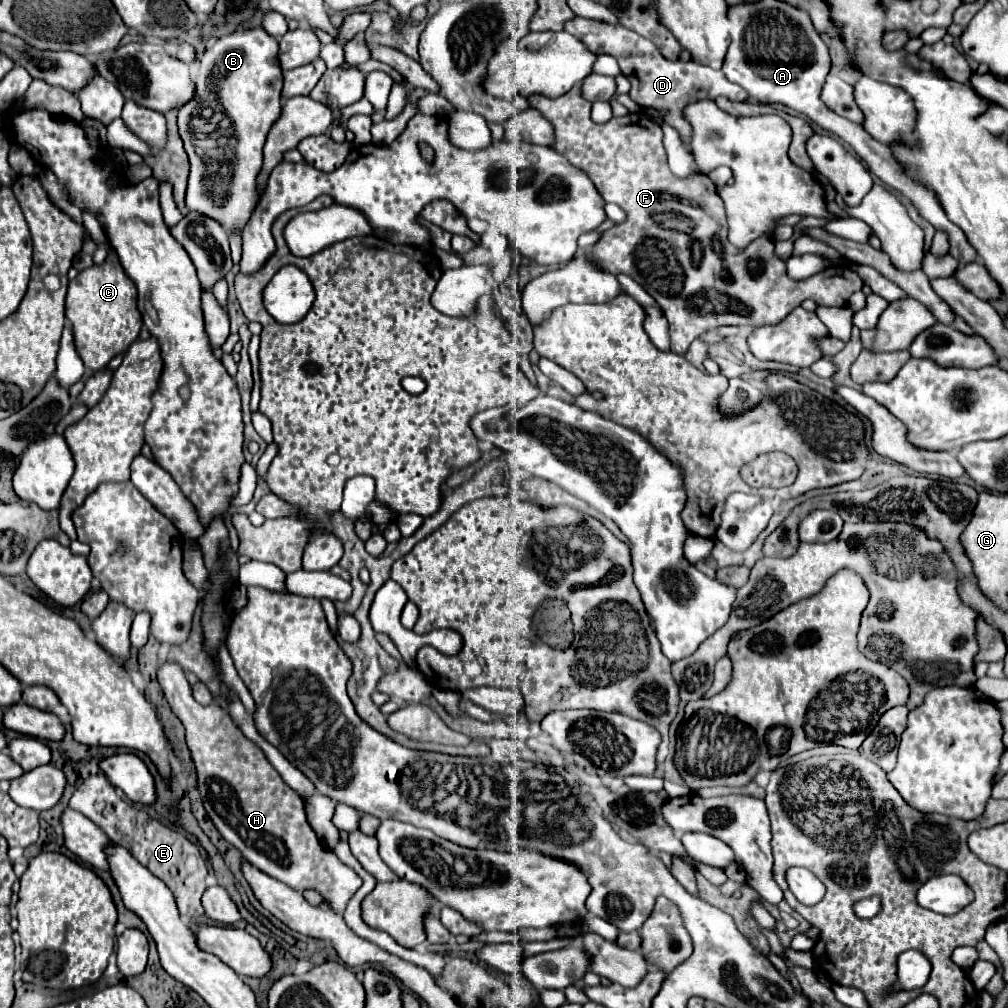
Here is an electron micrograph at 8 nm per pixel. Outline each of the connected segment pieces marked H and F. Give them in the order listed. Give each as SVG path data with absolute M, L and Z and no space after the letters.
M162 662L158 668L158 682L160 682L164 696L170 702L172 710L176 712L176 716L182 720L182 724L186 728L186 742L188 742L188 748L192 752L192 760L194 760L194 766L198 772L198 788L200 788L200 794L204 800L204 808L206 808L208 816L212 818L214 826L218 828L218 832L222 834L222 838L226 842L230 842L232 846L236 846L242 852L242 856L252 866L260 868L264 874L288 884L290 888L294 888L298 892L308 890L308 888L318 890L322 894L322 898L330 902L330 908L336 910L338 914L342 914L348 900L362 886L362 880L352 868L348 868L344 862L340 862L336 854L328 852L320 844L314 830L306 822L304 800L282 782L280 774L270 766L264 752L254 742L250 742L240 732L238 726L234 726L234 720L228 716L228 712L224 708L220 708L218 704L202 706L194 700L190 684L188 684L186 674L180 664Z
M580 84L560 98L546 98L536 94L530 96L528 102L544 118L548 118L548 122L552 122L556 132L554 150L566 156L570 164L586 172L606 202L614 202L626 212L626 220L616 228L604 232L596 244L586 248L586 256L604 272L610 272L614 276L630 276L658 302L668 320L672 352L686 354L694 338L716 326L772 326L782 322L806 298L814 300L820 306L842 308L856 290L862 290L864 284L860 276L846 266L830 266L820 272L822 276L814 274L806 280L788 278L786 264L774 254L774 240L770 236L760 236L744 248L746 252L734 248L726 238L724 202L718 196L714 182L702 174L690 176L686 180L676 178L666 164L666 152L662 148L662 128L656 126L646 114L636 112L622 118L612 118L606 124L594 124L590 120L592 104L580 96Z

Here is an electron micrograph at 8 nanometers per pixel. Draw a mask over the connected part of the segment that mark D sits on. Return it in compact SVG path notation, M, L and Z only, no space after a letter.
M574 18L566 24L566 32L576 36L590 52L604 52L604 54L610 54L612 58L616 58L622 74L632 84L630 98L634 102L638 102L640 106L650 106L654 110L662 110L664 122L678 130L680 140L686 148L690 148L690 140L692 140L692 126L684 118L684 108L688 104L694 104L702 98L718 98L718 96L728 96L730 100L748 100L748 94L744 92L744 88L726 80L726 76L720 70L712 70L712 68L696 64L692 60L690 62L666 60L650 40L638 36L636 32L632 32L620 24L610 26L610 24L600 24L598 20Z

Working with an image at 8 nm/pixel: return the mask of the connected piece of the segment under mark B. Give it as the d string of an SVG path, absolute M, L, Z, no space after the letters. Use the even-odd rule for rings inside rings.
M264 28L236 30L222 36L208 48L200 60L200 70L196 78L196 100L178 110L178 130L184 140L184 148L190 156L190 178L186 192L186 206L196 212L204 212L224 224L226 230L242 228L254 206L258 204L256 194L256 174L262 168L262 148L268 128L280 116L282 108L282 70L276 64L278 42Z

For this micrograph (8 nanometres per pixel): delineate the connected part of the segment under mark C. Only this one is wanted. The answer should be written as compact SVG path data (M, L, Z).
M108 250L102 266L90 266L70 280L66 296L66 320L72 326L76 350L84 366L92 372L106 368L116 354L126 352L128 346L138 338L142 316L136 308L136 286L124 274L114 250Z

